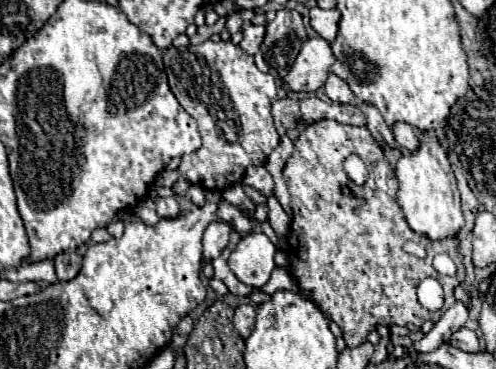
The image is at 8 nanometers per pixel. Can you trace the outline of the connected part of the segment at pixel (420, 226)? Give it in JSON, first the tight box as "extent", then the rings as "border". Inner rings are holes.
{"extent":[395,133,465,241],"border":[[[419,133],[419,139],[421,139],[419,149],[415,153],[403,153],[395,167],[395,175],[399,181],[397,203],[405,215],[407,225],[415,233],[425,235],[433,241],[457,237],[459,229],[465,225],[465,219],[461,213],[457,181],[449,165],[447,153],[435,137],[429,137],[427,133]]]}

